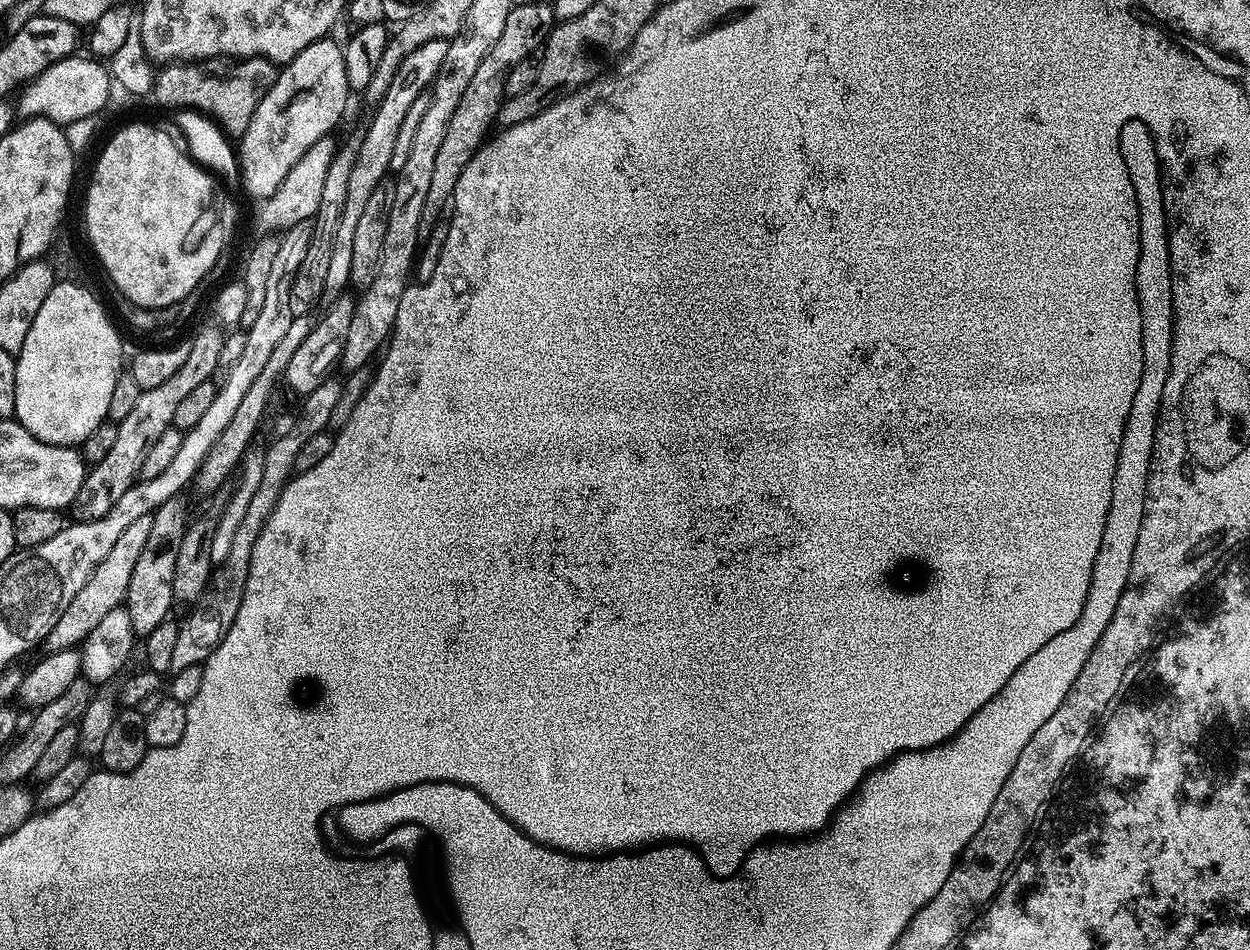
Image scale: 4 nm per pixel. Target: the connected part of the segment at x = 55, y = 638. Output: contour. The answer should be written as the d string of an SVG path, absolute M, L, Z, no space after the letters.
M151 516L138 518L138 522L134 522L126 530L126 534L122 534L122 538L114 542L114 550L110 550L108 557L93 570L86 586L78 590L78 594L74 596L74 602L70 602L62 618L58 618L58 626L50 630L46 644L51 651L57 652L63 648L76 648L83 645L90 630L94 630L94 626L98 626L98 622L102 622L102 618L106 618L110 610L121 607L127 601L130 576L134 574L134 566L137 565L138 558L146 547L146 538L150 538L151 525Z

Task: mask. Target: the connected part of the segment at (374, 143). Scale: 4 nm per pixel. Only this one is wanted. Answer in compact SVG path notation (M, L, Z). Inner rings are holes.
M431 40L411 54L402 58L402 66L398 66L394 78L390 82L386 94L382 94L379 104L375 105L372 121L367 121L362 148L354 160L354 168L350 171L347 183L346 202L342 208L341 220L337 226L337 236L334 238L333 254L330 267L327 268L323 299L331 302L349 287L350 250L354 250L354 229L358 227L358 217L366 210L366 202L370 202L370 194L375 188L385 183L384 175L390 172L390 154L394 154L394 145L398 139L398 130L414 103L414 98L425 95L432 87L442 62L446 62L447 40Z

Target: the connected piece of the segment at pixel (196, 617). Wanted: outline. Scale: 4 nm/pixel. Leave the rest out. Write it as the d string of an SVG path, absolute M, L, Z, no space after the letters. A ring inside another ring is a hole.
M326 378L308 396L303 397L300 417L273 442L268 453L262 457L262 478L258 482L258 490L250 497L246 506L246 514L234 534L234 542L230 542L230 554L226 562L219 565L213 573L208 589L203 596L191 605L192 613L185 618L184 624L178 627L178 643L174 646L172 672L190 670L190 666L202 666L218 650L218 646L226 638L230 626L234 622L234 614L238 614L238 606L242 602L242 594L246 590L246 574L250 574L250 558L254 554L254 542L258 542L258 534L266 526L270 514L274 514L274 506L278 506L278 498L282 498L282 490L292 479L300 463L300 451L314 434L325 431L330 425L330 414L334 414L334 406L338 406L338 398L342 398L344 384L339 380Z

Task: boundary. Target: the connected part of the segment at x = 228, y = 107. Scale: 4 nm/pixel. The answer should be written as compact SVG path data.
M262 56L243 58L211 58L187 62L168 62L155 73L151 95L164 108L195 109L209 116L229 137L239 138L246 134L258 102L274 86L277 65Z

